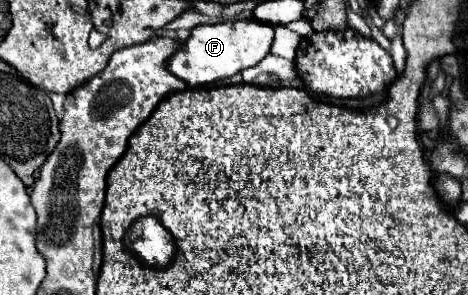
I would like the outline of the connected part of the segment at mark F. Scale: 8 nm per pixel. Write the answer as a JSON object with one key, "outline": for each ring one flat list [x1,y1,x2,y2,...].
{"outline":[[255,18,195,26,191,30,189,40,169,60,169,70,181,80,185,80,189,86,211,84,223,78,231,78,243,68,259,64,269,54,271,44,273,44,273,26,263,24]]}

